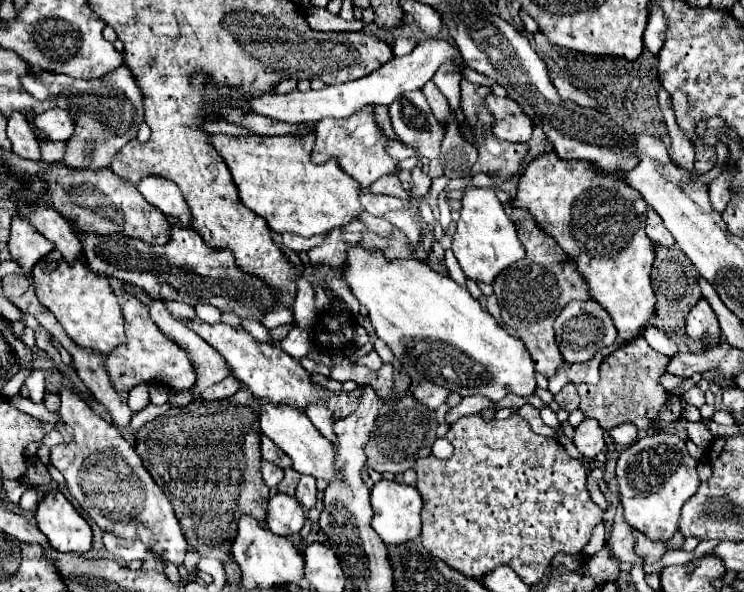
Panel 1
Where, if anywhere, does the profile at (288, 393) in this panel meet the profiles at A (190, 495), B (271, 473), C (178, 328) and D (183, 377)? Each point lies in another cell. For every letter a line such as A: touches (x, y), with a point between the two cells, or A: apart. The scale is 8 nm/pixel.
A: touches (249, 390)
B: apart
C: touches (211, 347)
D: apart

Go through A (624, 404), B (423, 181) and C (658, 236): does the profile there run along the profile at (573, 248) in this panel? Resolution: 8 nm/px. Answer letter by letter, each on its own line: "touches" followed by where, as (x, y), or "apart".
A: touches (603, 359)
B: apart
C: touches (645, 230)

